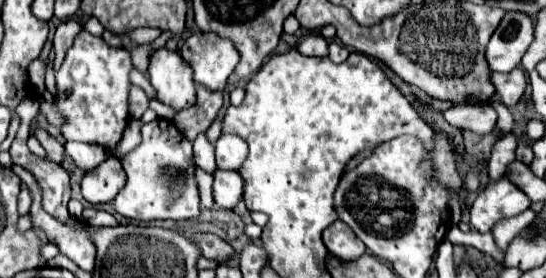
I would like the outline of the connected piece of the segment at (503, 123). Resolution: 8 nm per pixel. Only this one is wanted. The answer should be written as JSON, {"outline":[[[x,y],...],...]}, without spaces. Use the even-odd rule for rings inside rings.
{"outline":[[[494,96],[489,98],[488,103],[496,110],[498,119],[496,126],[503,132],[511,132],[514,127],[514,119],[509,109],[500,101],[494,99]]]}

